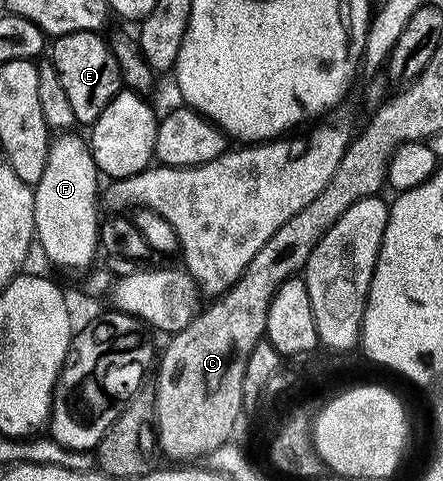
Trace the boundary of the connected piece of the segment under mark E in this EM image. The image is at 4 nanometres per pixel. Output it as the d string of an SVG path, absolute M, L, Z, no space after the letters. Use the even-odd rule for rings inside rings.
M95 30L71 32L56 35L51 42L51 61L55 72L59 72L59 84L63 84L63 92L71 99L75 123L83 124L85 128L92 127L93 122L103 116L103 108L107 108L123 88L119 60L115 60L113 49L101 37Z

